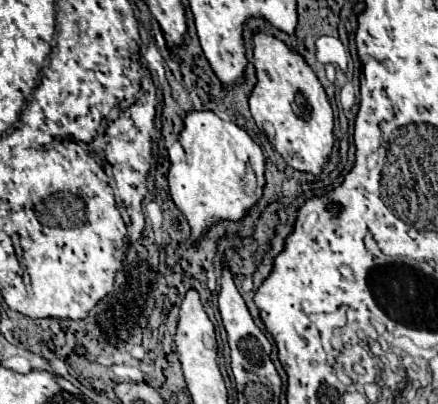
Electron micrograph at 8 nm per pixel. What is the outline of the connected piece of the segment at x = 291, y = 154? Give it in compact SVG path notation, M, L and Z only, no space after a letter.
M262 31L254 35L254 59L256 59L254 67L256 67L258 83L250 95L250 111L252 111L252 117L258 125L258 129L266 133L266 137L270 139L274 149L284 157L284 161L292 169L296 169L300 173L320 175L322 167L326 165L326 161L330 157L332 145L334 145L334 133L332 133L334 113L326 99L324 87L320 85L314 71L306 65L306 61L298 53L290 51L280 39L266 35Z

